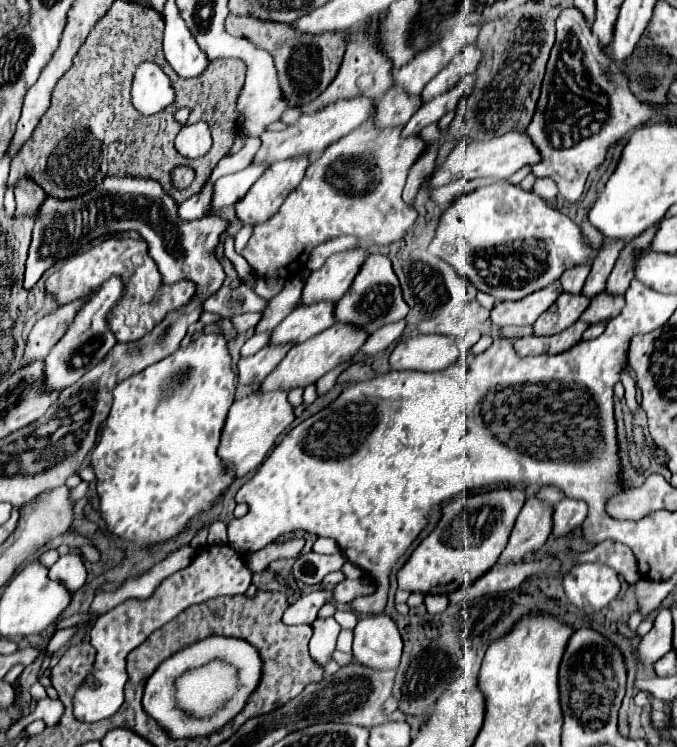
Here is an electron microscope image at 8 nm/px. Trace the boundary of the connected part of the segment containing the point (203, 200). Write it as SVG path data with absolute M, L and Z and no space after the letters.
M207 185L203 187L201 193L193 195L191 199L187 199L185 203L179 205L177 209L177 215L185 221L193 221L193 219L201 219L203 215L207 215L209 211L209 201L211 201L211 195L213 195L213 187Z

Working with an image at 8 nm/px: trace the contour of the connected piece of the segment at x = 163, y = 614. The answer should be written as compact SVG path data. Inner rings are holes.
M209 545L201 551L185 569L169 575L147 599L127 599L115 609L101 615L91 629L91 645L97 649L93 671L75 693L75 717L85 723L111 717L124 702L124 686L127 681L125 657L131 649L141 645L153 631L175 619L187 607L207 601L211 597L245 593L251 585L253 571L247 567L245 557L233 551L229 545Z

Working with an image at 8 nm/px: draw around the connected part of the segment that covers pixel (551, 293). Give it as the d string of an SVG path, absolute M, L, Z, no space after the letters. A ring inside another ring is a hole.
M559 283L545 287L543 291L535 291L535 295L527 295L521 301L501 301L491 309L491 321L499 327L503 325L533 325L535 319L551 307L551 303L559 297Z

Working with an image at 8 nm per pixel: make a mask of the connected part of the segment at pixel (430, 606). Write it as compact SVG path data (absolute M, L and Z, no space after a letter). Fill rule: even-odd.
M427 595L425 607L427 607L429 613L439 613L445 607L449 607L449 599L447 599L447 595Z

